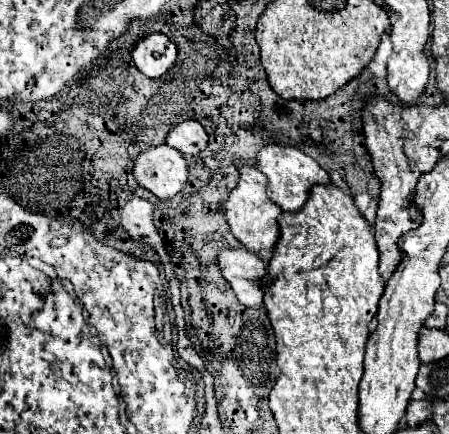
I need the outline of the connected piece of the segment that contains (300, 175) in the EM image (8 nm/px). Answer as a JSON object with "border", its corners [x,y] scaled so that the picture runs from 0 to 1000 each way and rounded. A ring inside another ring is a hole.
{"border":[[[595,336],[572,355],[572,369],[577,369],[572,373],[577,392],[599,410],[599,429],[595,429],[599,456],[612,470],[621,470],[635,488],[666,488],[684,465],[697,429],[737,424],[733,401],[693,359],[648,336]]]}

